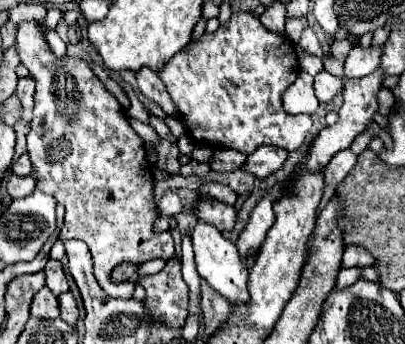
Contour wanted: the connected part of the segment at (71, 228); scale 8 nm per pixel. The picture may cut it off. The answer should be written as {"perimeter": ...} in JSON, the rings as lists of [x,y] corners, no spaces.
{"perimeter":[[[36,22],[18,24],[16,46],[22,64],[28,68],[36,82],[34,90],[34,118],[28,132],[28,154],[34,168],[36,186],[64,204],[66,218],[60,232],[60,240],[78,238],[84,240],[94,258],[94,276],[100,288],[112,298],[132,298],[134,284],[114,284],[110,272],[122,260],[146,262],[152,258],[172,258],[174,240],[172,234],[154,234],[152,224],[156,220],[154,212],[154,186],[152,186],[152,166],[146,158],[144,140],[132,130],[120,102],[104,88],[104,84],[94,76],[86,60],[76,60],[70,56],[58,58],[48,42],[44,40],[40,26]]]}

